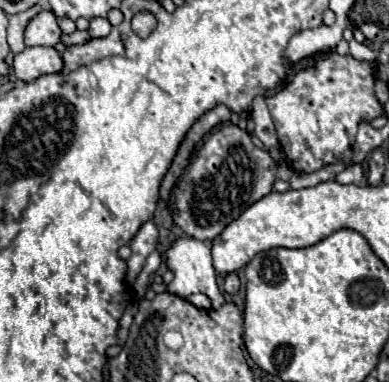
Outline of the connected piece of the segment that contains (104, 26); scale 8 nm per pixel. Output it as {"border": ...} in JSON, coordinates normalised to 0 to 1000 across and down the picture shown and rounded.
{"border":[[[242,47],[231,58],[231,79],[226,84],[231,84],[237,99],[267,99],[267,94],[283,89],[283,79],[288,79],[288,68],[283,68],[283,58],[272,47]]]}

